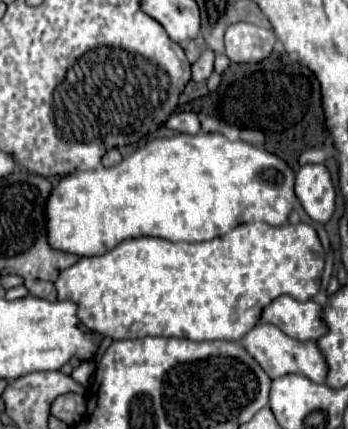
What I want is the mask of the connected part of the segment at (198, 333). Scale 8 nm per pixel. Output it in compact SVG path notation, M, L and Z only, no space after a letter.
M244 223L238 225L236 229L232 229L230 233L226 233L224 237L216 237L212 241L202 241L202 243L172 243L166 239L156 239L156 237L136 237L136 239L126 239L122 241L118 247L114 247L112 251L104 253L104 255L94 255L94 257L80 257L78 263L74 263L72 267L64 269L62 275L56 281L56 289L58 289L58 299L72 299L78 301L80 311L78 315L82 315L82 321L88 329L98 331L104 337L112 337L112 339L140 339L146 335L152 337L184 337L190 341L208 341L208 339L222 339L222 341L238 341L242 339L242 335L246 335L246 331L250 331L250 327L258 325L262 309L266 305L270 305L274 299L278 299L280 295L290 295L296 301L308 301L312 299L318 291L320 291L320 277L324 271L324 249L322 243L316 235L316 231L306 225L284 225L284 227L272 227L268 223Z

